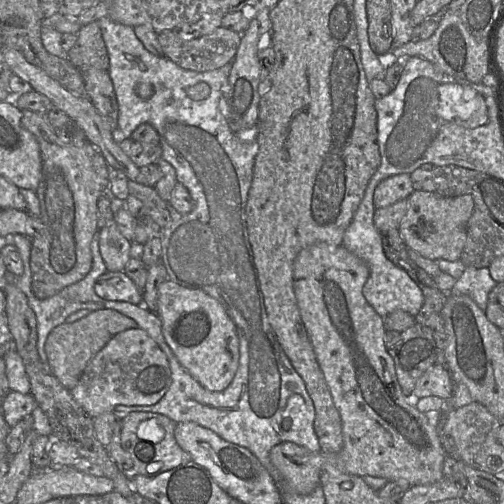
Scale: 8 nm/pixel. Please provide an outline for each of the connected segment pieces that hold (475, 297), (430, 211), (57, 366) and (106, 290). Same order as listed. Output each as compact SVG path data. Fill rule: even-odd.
M465 267L463 274L456 280L448 295L468 295L483 311L485 311L489 292L496 285L489 269Z
M414 190L408 199L408 209L398 230L408 248L431 259L456 261L466 242L466 224L474 210L473 197L464 194L445 197L437 193Z
M98 309L87 316L72 322L63 323L48 334L45 342L45 352L51 367L51 373L69 391L73 389L90 360L117 333L137 328L134 319L113 309Z
M111 271L114 277L97 279L95 293L105 300L125 301L135 305L142 304L143 294L124 271Z

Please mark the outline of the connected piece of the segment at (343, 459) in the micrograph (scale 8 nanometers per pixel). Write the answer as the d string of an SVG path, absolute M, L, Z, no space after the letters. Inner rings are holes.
M316 244L304 248L295 258L293 265L293 288L300 315L307 331L309 340L312 344L317 363L323 373L326 384L329 388L333 403L340 414L342 423L343 447L337 453L326 453L322 451L310 452L306 448L299 446L293 442L282 442L271 448L269 453L270 462L279 471L283 478L284 486L288 492L299 495L310 494L316 487L320 485L321 473L343 473L356 475L359 477L374 476L384 478L387 481L405 480L410 487L418 485L433 484L443 478L443 462L446 453L441 445L439 436L434 424L430 424L427 416L406 402L406 396L402 393L398 383L395 366L392 357L386 350L385 346L385 325L384 318L381 317L370 304L366 301L362 294L362 288L369 276L369 268L366 263L359 257L349 252L343 245L330 246L326 244Z

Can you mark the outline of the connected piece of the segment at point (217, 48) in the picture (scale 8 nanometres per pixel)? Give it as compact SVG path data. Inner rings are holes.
M220 26L198 38L184 38L172 30L158 33L158 41L168 58L186 70L206 72L231 63L236 55L241 35Z

